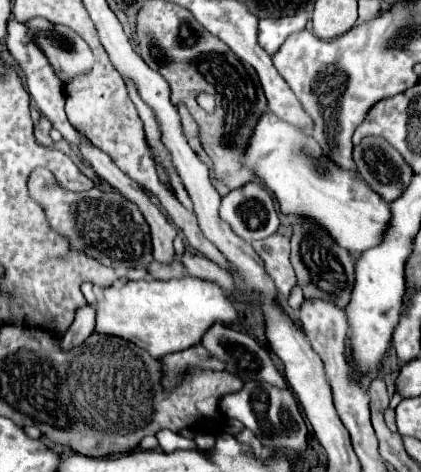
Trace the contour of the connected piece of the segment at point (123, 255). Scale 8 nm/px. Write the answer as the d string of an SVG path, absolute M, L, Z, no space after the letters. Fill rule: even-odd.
M34 169L28 179L30 197L44 209L50 229L64 235L70 249L84 251L88 257L100 263L126 271L130 267L146 267L152 261L150 229L140 213L140 209L124 199L120 193L104 193L90 189L84 193L72 193L56 185L54 175L48 169Z

